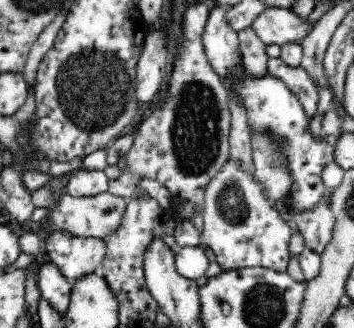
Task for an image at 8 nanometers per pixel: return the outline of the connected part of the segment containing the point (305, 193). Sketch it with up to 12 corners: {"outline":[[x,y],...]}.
{"outline":[[271,76],[236,86],[252,130],[288,137],[296,214],[328,190],[321,173],[334,162],[331,137],[313,137],[308,116]]}

